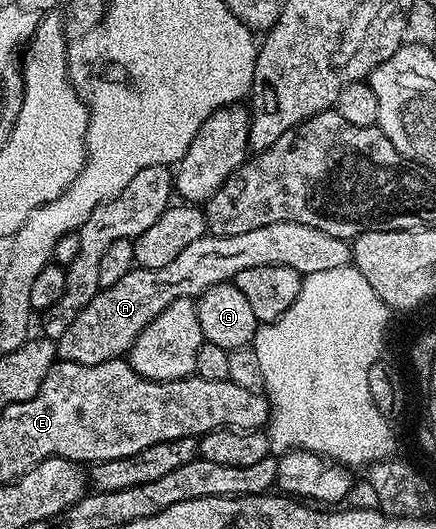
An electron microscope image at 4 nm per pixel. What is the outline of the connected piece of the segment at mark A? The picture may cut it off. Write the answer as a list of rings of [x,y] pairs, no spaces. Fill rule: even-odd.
[[[281,221],[268,223],[268,227],[256,227],[256,231],[244,231],[244,235],[228,235],[227,237],[207,235],[196,239],[196,243],[184,247],[184,251],[180,251],[180,255],[176,255],[176,259],[168,263],[168,267],[159,269],[135,267],[131,273],[124,275],[124,279],[120,279],[120,283],[112,283],[112,287],[99,289],[92,303],[88,303],[88,307],[84,307],[84,311],[80,311],[76,319],[72,319],[72,327],[68,327],[64,335],[60,335],[60,339],[56,342],[58,357],[81,365],[119,360],[123,355],[129,354],[130,347],[140,335],[140,331],[144,331],[144,327],[148,327],[148,323],[152,323],[152,319],[156,319],[156,315],[160,315],[164,307],[168,307],[181,297],[197,299],[201,297],[205,289],[213,285],[219,285],[225,281],[233,282],[235,275],[240,271],[248,271],[248,267],[283,265],[292,267],[296,272],[305,275],[316,271],[329,271],[332,267],[344,267],[351,264],[351,261],[352,245],[347,238],[324,235],[324,231],[316,231],[316,227],[308,227],[304,223]]]

